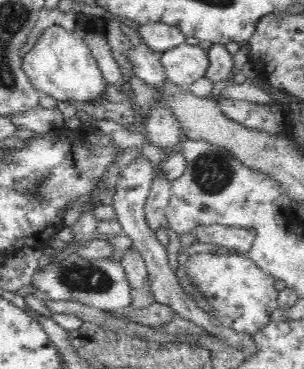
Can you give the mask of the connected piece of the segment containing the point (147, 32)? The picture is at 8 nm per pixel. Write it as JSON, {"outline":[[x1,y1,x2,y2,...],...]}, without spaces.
{"outline":[[163,22,147,23,140,26,140,38,148,48,164,53,180,44,185,43,187,35,175,26]]}

